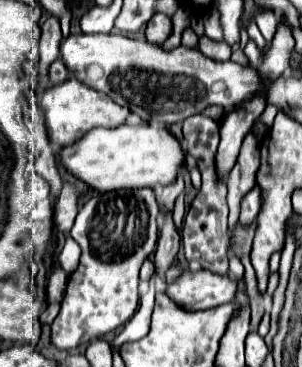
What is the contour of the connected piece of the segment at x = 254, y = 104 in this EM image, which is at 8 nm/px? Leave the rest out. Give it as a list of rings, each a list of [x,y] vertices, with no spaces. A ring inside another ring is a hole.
[[[256,95],[256,99],[250,99],[248,103],[242,103],[240,107],[234,107],[226,113],[222,125],[220,125],[220,145],[216,151],[216,175],[218,179],[224,179],[236,163],[242,139],[250,133],[252,125],[264,111],[264,99]]]

